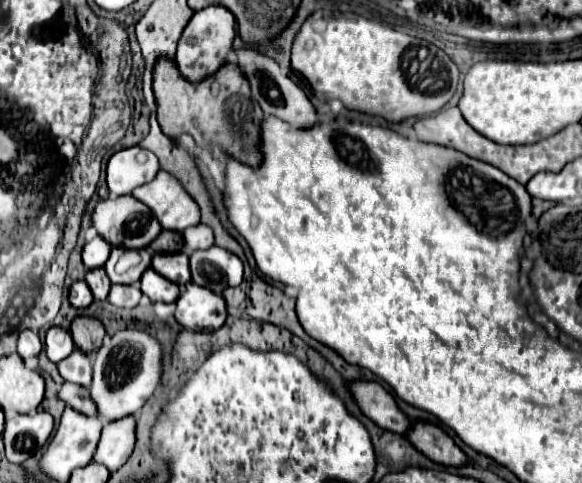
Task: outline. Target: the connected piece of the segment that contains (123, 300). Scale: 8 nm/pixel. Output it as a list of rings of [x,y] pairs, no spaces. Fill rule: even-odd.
[[[112,284],[112,290],[108,294],[108,302],[112,302],[118,308],[134,308],[142,298],[142,290],[132,284]]]

